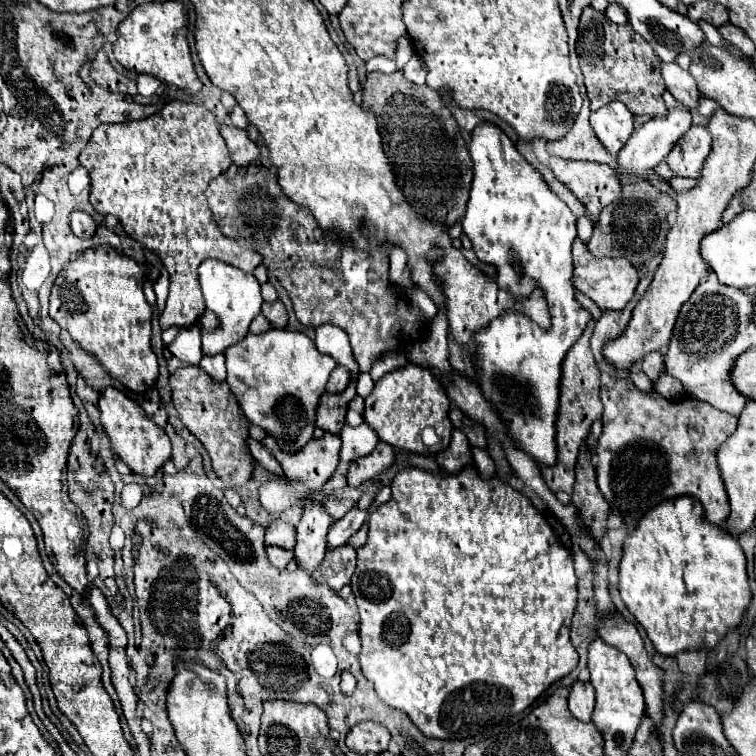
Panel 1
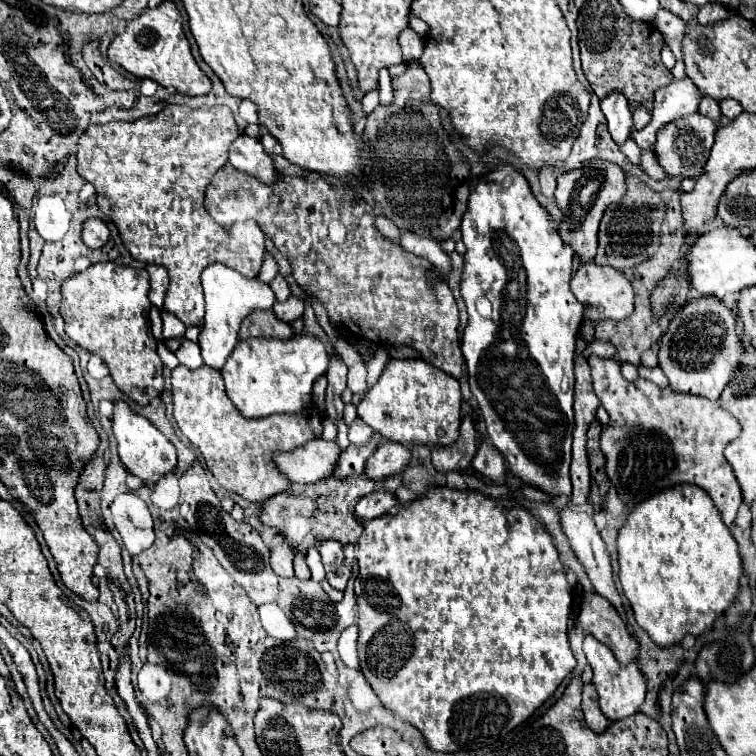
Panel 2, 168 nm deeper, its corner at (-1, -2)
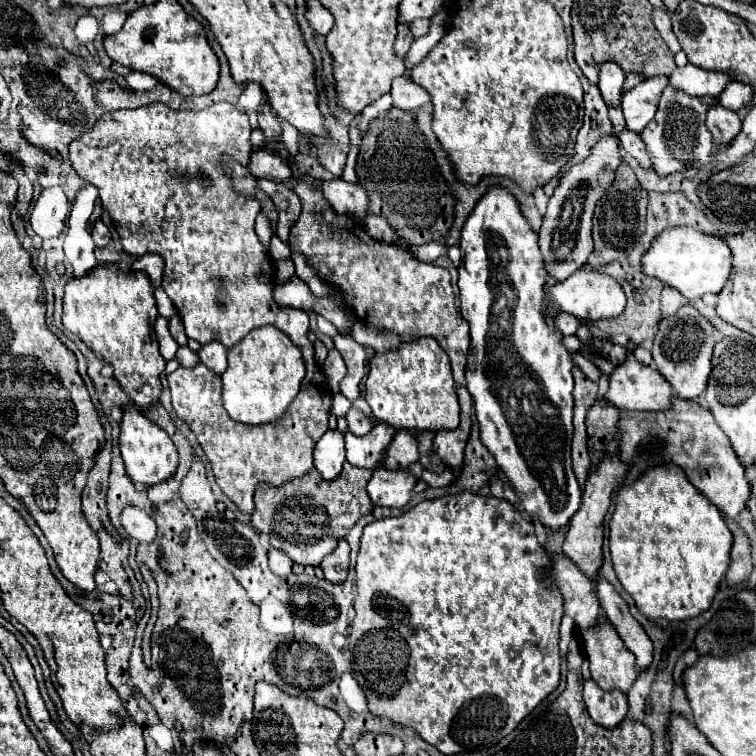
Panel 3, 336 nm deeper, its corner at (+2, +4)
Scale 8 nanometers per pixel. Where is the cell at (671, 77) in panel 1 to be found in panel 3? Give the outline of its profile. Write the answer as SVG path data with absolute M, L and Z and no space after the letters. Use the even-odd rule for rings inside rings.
M716 104L708 110L706 126L712 132L716 146L728 146L738 136L742 122L734 110L728 110L728 108Z

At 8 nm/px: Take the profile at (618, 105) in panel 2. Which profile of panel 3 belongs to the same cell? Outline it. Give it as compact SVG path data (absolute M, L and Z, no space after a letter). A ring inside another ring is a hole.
M604 62L604 66L600 66L598 88L600 88L606 104L620 104L624 76L626 76L626 72L618 64Z

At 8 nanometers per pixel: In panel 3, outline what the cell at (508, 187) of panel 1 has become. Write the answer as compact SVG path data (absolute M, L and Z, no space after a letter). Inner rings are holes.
M494 186L488 190L488 194L476 204L476 208L470 212L464 228L462 228L462 236L460 236L460 248L462 248L462 264L458 268L458 288L460 288L460 312L462 316L468 320L470 324L470 336L472 336L472 348L470 348L470 356L468 356L468 366L466 366L466 382L468 382L468 392L474 398L476 404L476 418L480 424L480 440L482 444L488 448L488 452L494 456L498 468L504 472L504 476L508 478L510 486L514 488L514 492L520 496L522 504L524 504L524 512L532 518L538 520L540 524L552 528L552 530L560 530L566 528L570 518L576 514L576 510L580 508L580 498L582 498L582 490L580 484L572 472L572 460L570 460L570 442L572 442L572 388L574 388L574 378L572 378L572 356L568 354L568 350L562 346L562 334L556 328L548 326L548 318L556 318L558 314L556 308L550 302L550 308L546 312L542 312L542 302L548 296L544 292L544 282L546 282L546 272L544 272L544 264L542 264L542 254L538 248L538 234L532 232L530 224L526 222L526 218L522 216L514 196L500 188Z

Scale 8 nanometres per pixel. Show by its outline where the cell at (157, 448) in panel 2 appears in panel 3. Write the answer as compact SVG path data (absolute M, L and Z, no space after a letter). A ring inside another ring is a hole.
M134 406L124 408L124 418L120 424L120 452L130 480L144 486L154 486L168 480L178 466L178 452L170 436L160 426L150 422L144 414L140 414Z

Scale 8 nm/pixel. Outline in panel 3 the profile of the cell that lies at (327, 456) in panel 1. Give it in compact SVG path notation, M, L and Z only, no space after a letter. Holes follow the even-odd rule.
M330 350L322 368L324 368L324 374L328 378L330 388L332 390L338 390L338 382L346 376L346 364L344 364L340 352L338 350Z

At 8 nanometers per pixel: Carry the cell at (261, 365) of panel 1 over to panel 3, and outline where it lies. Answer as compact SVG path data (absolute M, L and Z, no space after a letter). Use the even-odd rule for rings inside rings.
M274 326L250 330L232 350L228 350L228 370L222 374L222 400L232 420L242 424L266 424L284 416L300 392L306 376L302 352Z

